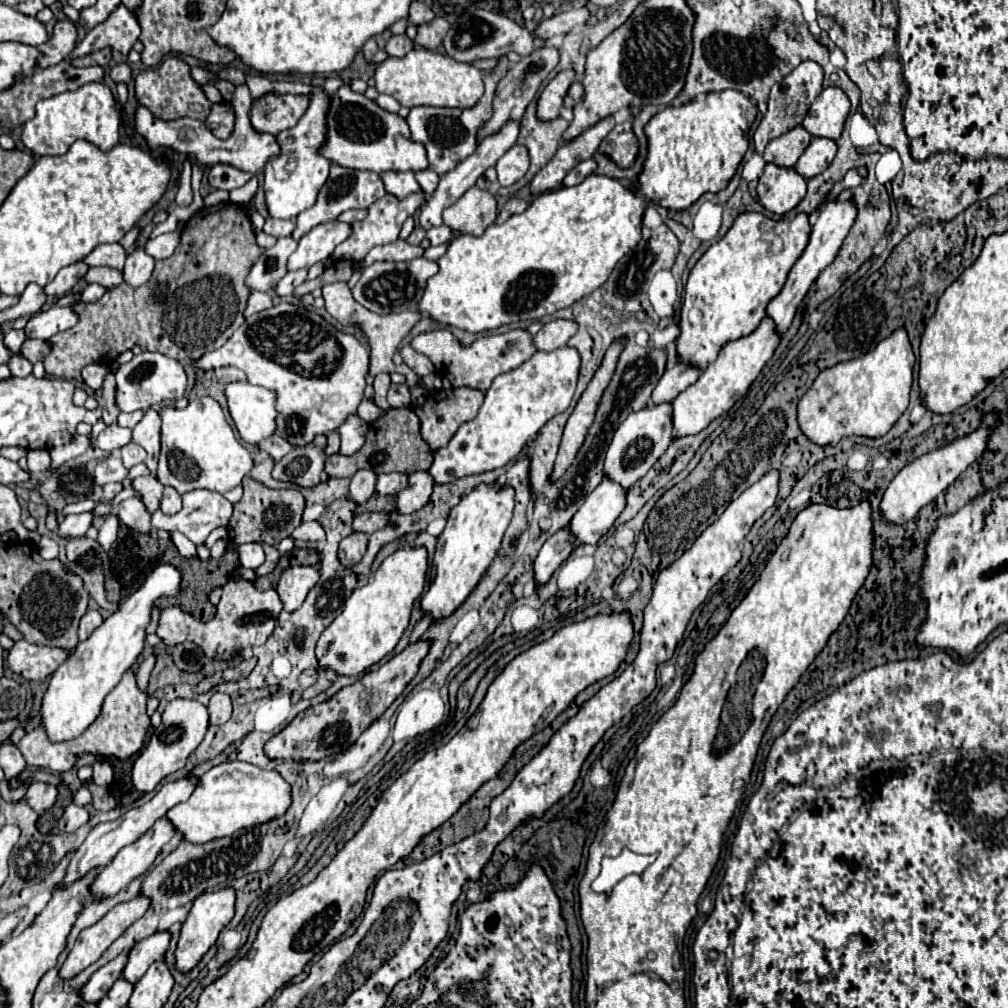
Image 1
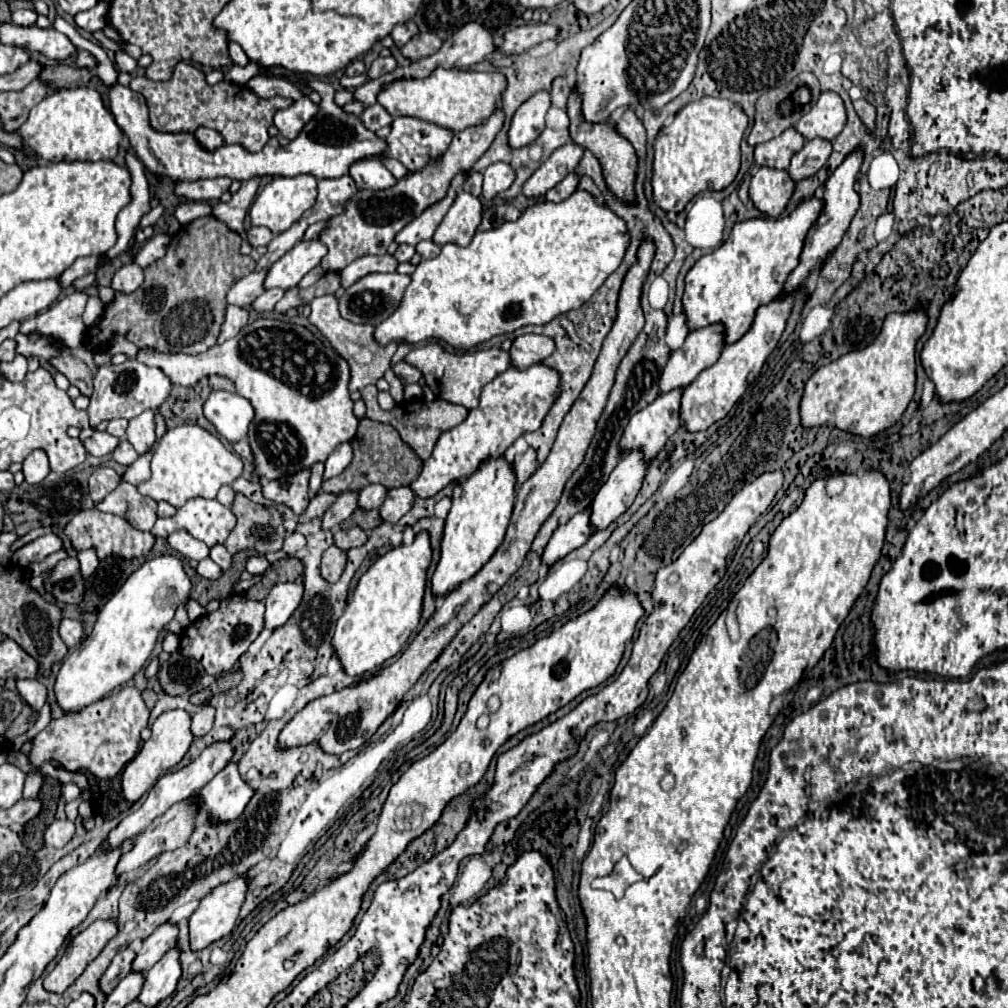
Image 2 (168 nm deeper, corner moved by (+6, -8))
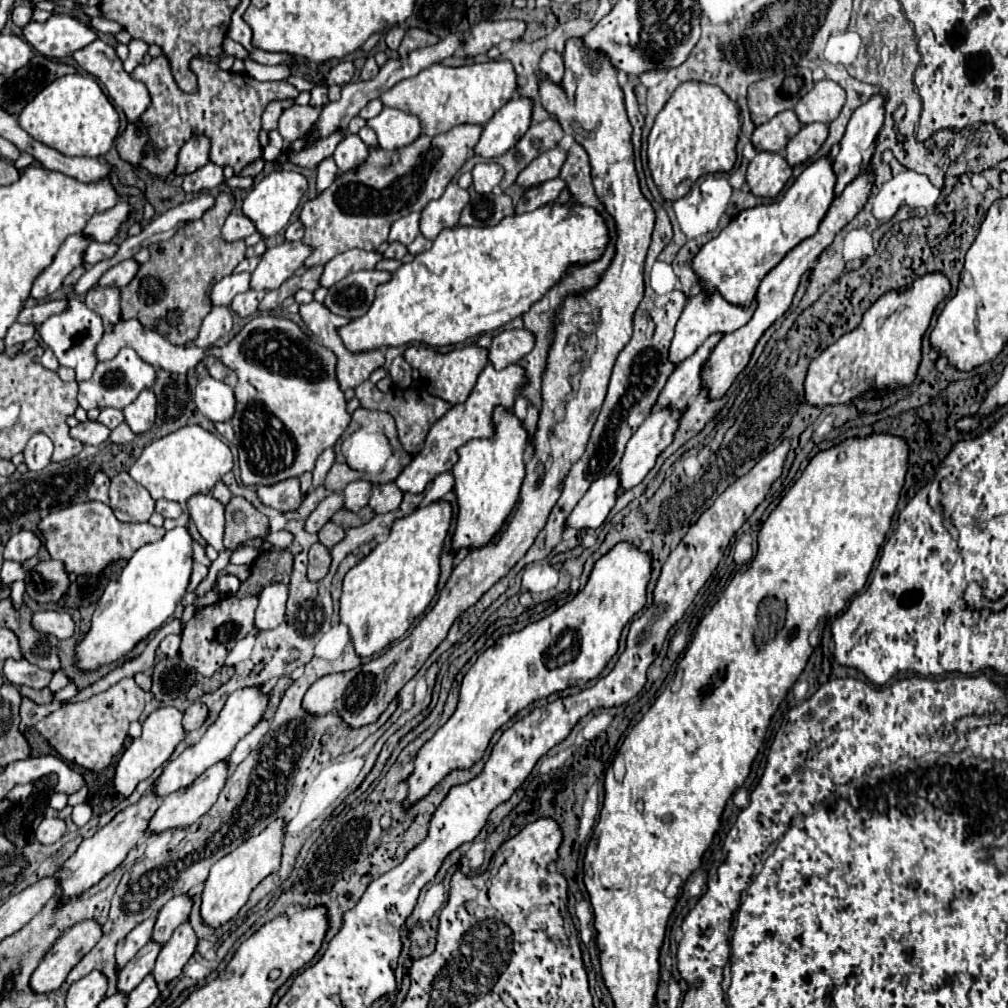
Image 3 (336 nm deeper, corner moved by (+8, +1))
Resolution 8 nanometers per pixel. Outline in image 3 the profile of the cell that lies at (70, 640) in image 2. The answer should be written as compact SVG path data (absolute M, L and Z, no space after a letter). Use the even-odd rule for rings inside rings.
M41 611L33 615L33 627L43 633L51 633L57 639L69 639L75 631L73 617L65 611Z

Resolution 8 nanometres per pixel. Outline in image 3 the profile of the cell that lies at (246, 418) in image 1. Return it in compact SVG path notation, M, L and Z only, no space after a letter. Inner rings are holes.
M205 377L197 383L195 403L197 409L213 423L227 423L235 415L237 399L229 385L213 377Z

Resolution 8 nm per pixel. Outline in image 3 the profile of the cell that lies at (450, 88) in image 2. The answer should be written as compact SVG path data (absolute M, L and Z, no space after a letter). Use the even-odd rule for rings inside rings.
M487 61L463 67L447 67L435 63L419 75L399 81L381 95L385 107L413 113L421 119L423 133L435 137L461 123L485 125L517 91L517 75L509 61Z

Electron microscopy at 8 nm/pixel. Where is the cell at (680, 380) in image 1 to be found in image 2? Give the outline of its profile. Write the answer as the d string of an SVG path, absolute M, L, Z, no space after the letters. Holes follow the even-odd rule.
M719 322L699 330L691 330L685 338L685 344L669 356L659 382L661 392L689 386L705 368L717 362L723 348L723 326L719 326Z

